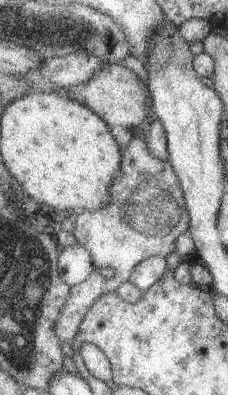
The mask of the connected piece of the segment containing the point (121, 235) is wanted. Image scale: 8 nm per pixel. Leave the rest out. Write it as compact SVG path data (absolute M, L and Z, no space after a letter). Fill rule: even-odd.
M131 137L128 144L123 145L121 149L123 175L117 177L111 185L111 203L99 211L83 211L80 214L74 214L73 235L77 237L79 244L92 253L95 271L87 281L71 287L71 297L55 325L63 343L71 342L77 337L83 319L101 295L109 291L117 291L123 283L127 283L139 261L153 255L166 258L175 249L177 237L189 228L190 216L187 213L186 201L183 199L178 177L170 162L151 157L151 151L147 149L147 143L143 138ZM129 185L131 185L131 197L137 195L137 191L141 191L141 197L145 195L145 199L149 189L153 193L151 205L149 201L145 201L147 207L137 205L139 213L133 213L135 219L129 219L129 213L127 213Z

